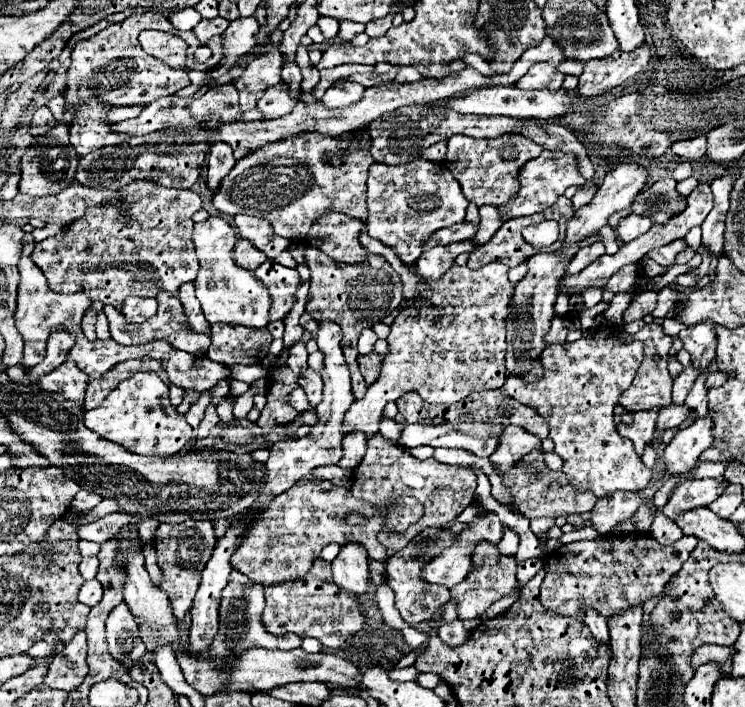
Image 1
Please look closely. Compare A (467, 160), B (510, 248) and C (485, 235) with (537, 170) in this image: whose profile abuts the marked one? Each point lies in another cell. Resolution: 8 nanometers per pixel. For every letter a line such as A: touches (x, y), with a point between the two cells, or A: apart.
A: touches (517, 178)
B: touches (515, 217)
C: touches (498, 214)

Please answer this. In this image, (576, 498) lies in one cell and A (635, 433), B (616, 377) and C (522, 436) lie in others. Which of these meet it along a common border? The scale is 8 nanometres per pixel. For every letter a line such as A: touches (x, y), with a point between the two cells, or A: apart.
A: apart
B: touches (575, 487)
C: touches (517, 461)

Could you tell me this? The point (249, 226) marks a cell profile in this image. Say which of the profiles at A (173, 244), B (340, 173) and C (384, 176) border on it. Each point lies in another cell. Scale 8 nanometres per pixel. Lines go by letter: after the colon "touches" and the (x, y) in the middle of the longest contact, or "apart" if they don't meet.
A: apart
B: touches (268, 223)
C: apart

